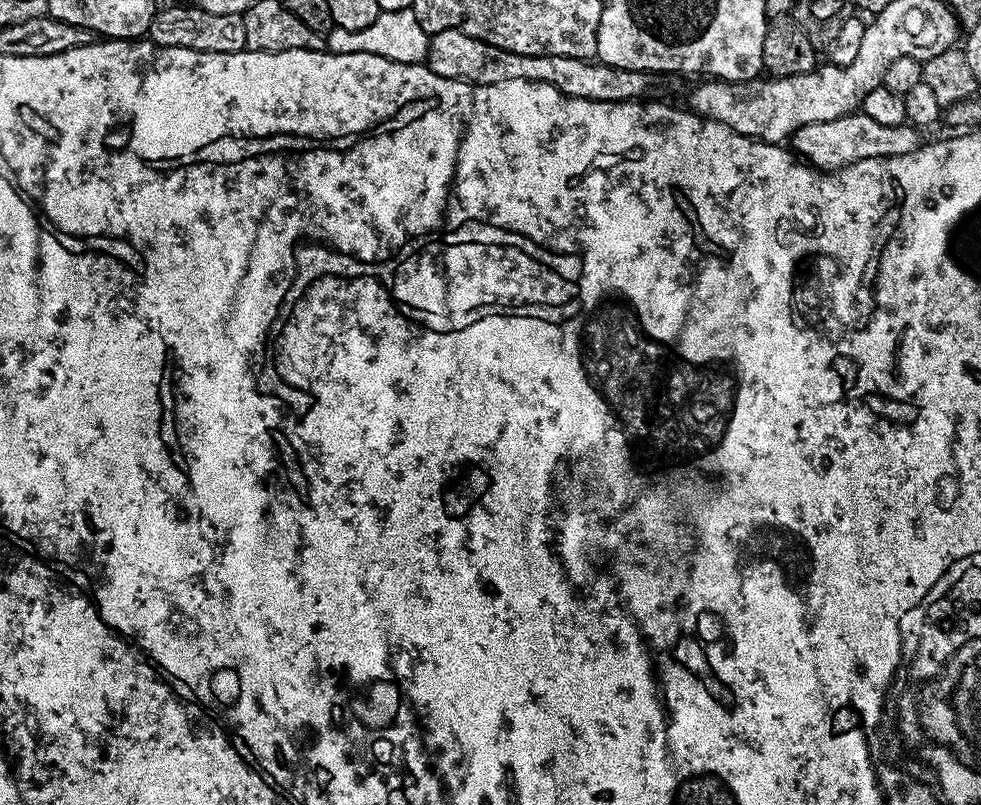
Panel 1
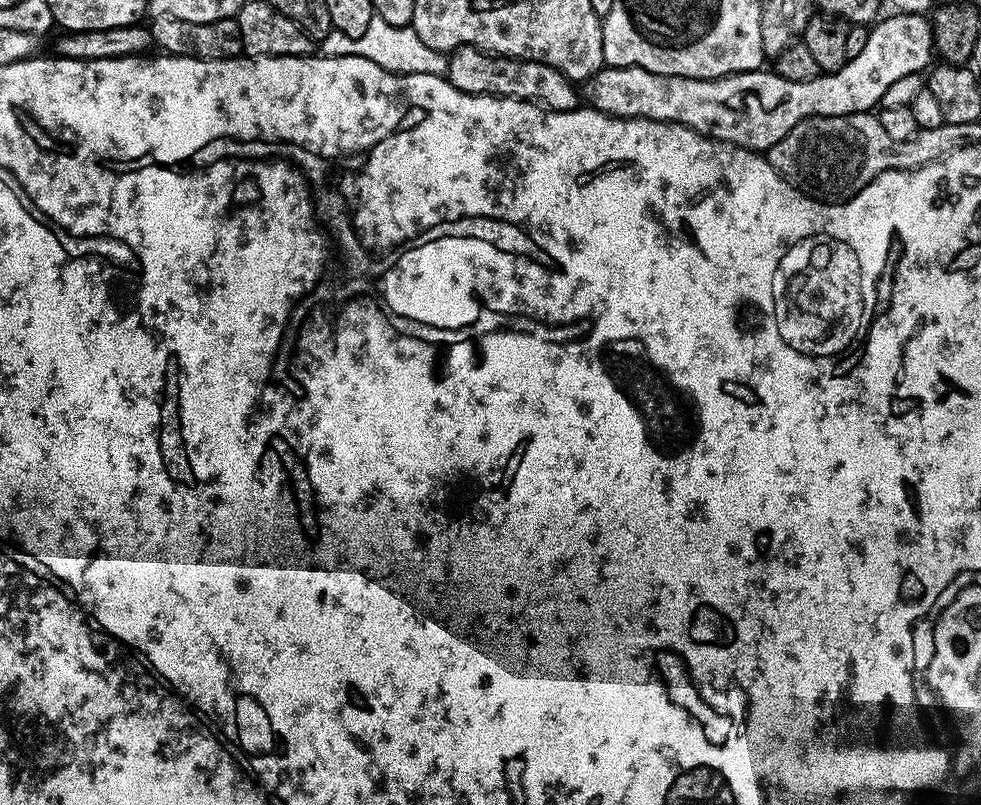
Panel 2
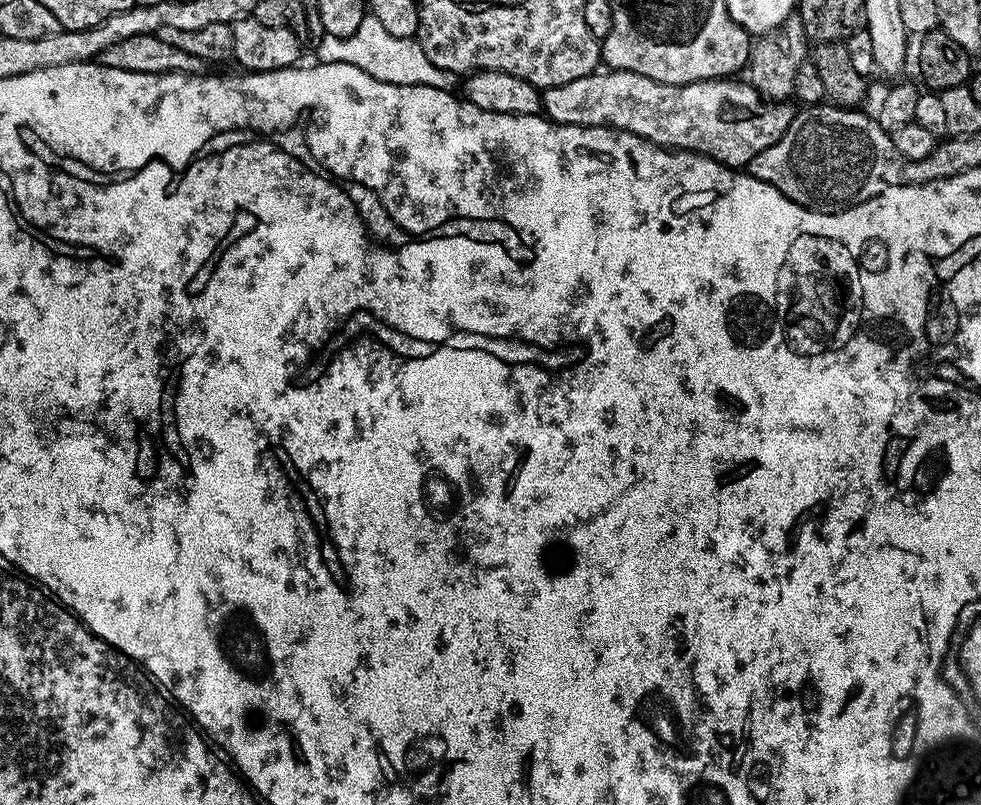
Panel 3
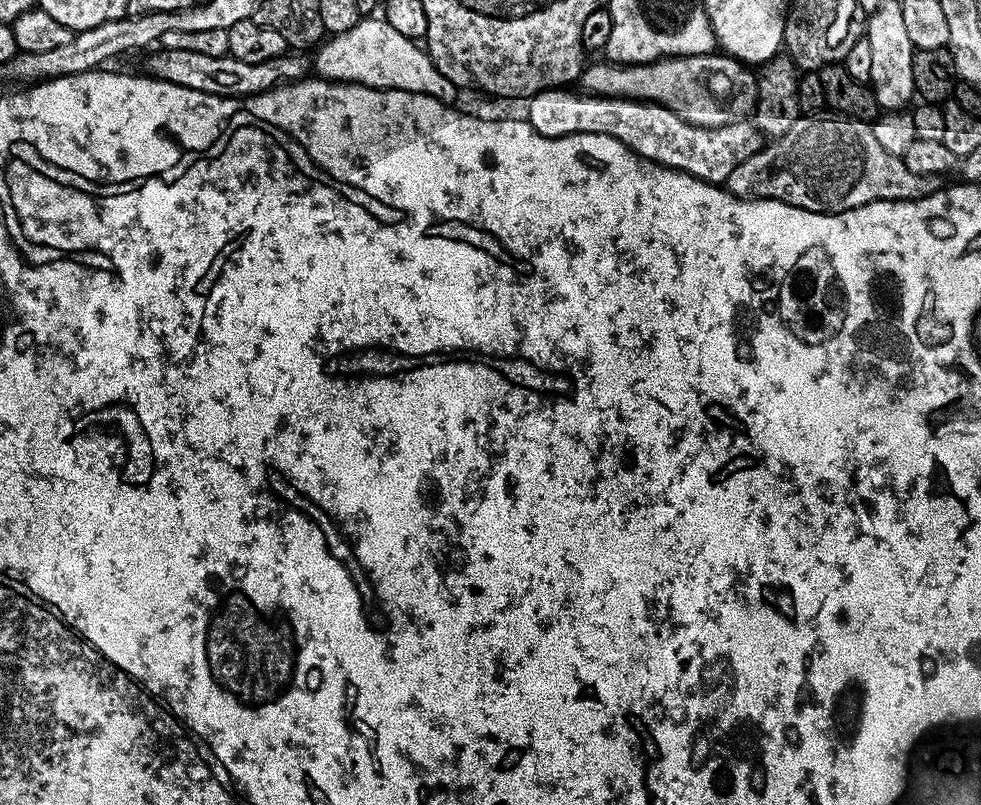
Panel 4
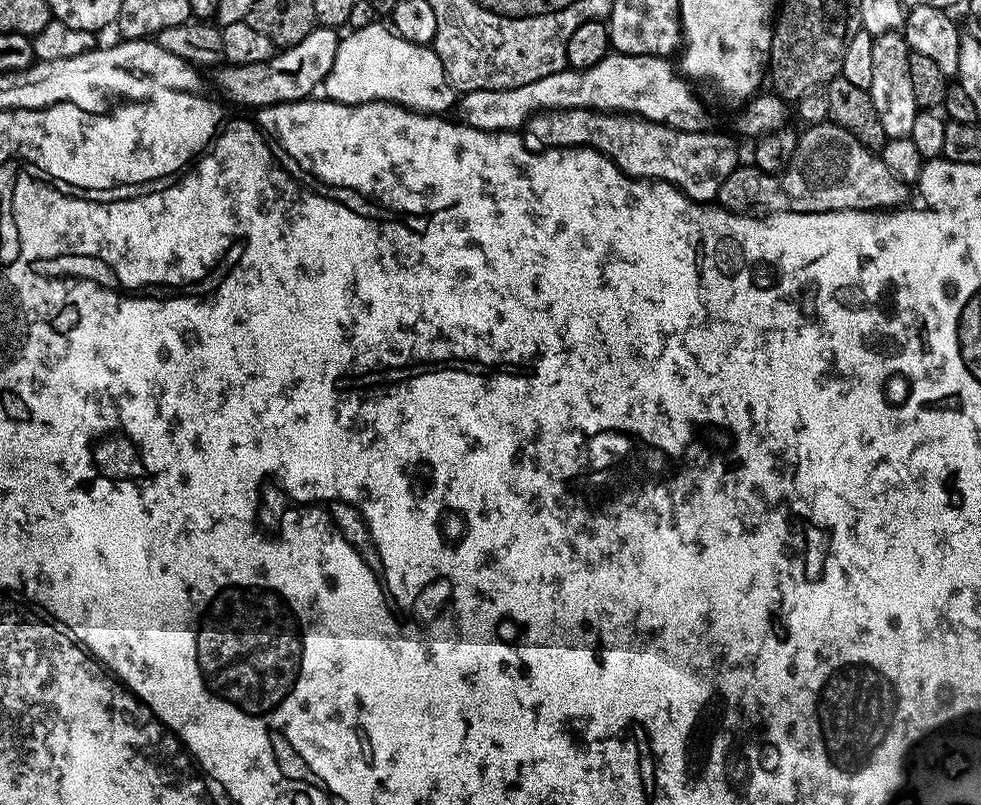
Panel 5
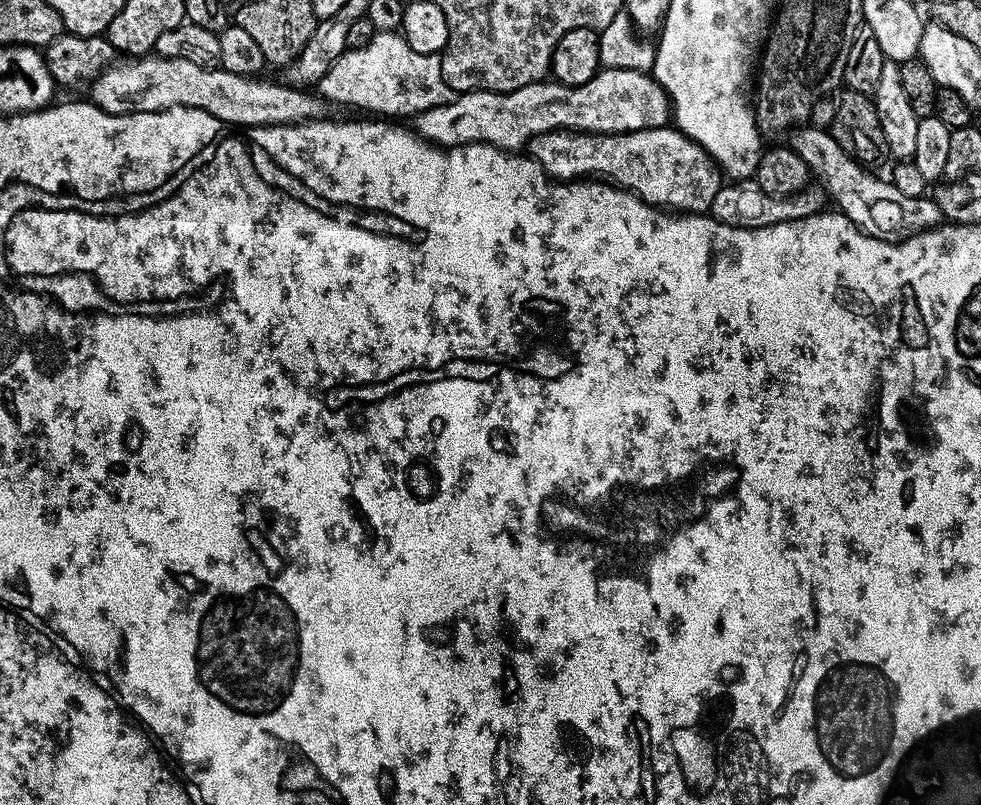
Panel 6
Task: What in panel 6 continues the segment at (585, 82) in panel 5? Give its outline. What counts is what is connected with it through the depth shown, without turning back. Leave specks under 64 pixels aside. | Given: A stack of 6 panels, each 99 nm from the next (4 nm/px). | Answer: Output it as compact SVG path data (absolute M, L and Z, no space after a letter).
M604 68L586 86L568 88L555 82L522 86L513 92L466 92L448 104L434 106L414 117L414 131L421 140L441 149L461 144L489 144L520 150L540 134L567 130L594 132L601 136L662 128L670 120L670 101L649 73Z

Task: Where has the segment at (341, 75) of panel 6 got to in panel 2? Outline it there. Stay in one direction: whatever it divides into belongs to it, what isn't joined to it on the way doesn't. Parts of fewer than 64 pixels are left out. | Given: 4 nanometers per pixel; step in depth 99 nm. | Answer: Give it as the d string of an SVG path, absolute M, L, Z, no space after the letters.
M373 15L370 26L366 26L366 34L358 38L350 38L346 34L333 31L324 40L319 41L319 51L326 56L361 56L370 58L370 62L378 62L391 72L401 72L402 74L434 74L444 76L448 70L448 56L438 50L430 50L422 38L411 28L395 28L390 26L390 22L382 22L382 18Z

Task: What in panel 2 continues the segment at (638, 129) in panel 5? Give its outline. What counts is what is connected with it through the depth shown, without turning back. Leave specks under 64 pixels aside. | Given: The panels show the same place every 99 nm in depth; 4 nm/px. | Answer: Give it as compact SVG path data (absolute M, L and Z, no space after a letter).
M896 12L891 15L885 20L884 17L877 19L876 23L871 25L862 54L851 57L848 63L836 72L826 72L812 79L788 81L782 76L777 76L775 71L757 70L739 72L733 76L719 76L717 80L691 80L685 76L654 74L650 70L641 68L605 66L587 81L587 103L594 106L597 112L605 112L607 116L684 124L687 128L692 128L711 140L736 144L739 148L767 150L773 148L782 138L786 138L786 134L794 130L798 122L811 116L845 116L859 112L872 112L875 104L879 105L883 101L886 90L890 90L890 85L898 82L898 78L906 78L906 74L915 72L923 73L933 63L932 26L929 17L905 12Z

